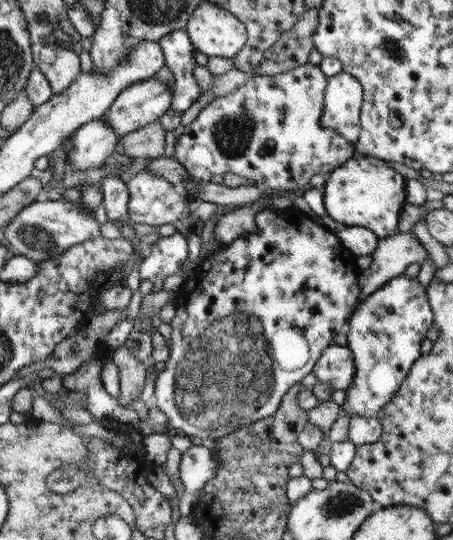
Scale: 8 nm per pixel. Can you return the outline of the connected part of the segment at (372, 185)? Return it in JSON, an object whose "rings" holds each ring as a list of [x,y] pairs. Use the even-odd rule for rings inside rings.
{"rings":[[[355,155],[326,176],[323,201],[328,216],[339,226],[362,226],[383,239],[398,232],[398,218],[406,202],[406,180],[385,160]]]}

